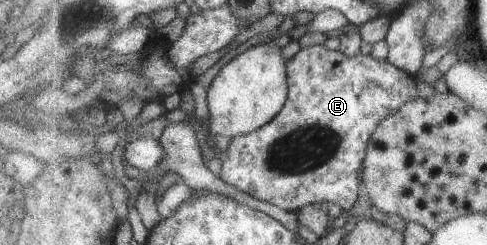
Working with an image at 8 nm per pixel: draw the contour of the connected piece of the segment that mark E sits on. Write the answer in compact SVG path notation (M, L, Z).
M324 45L302 48L294 58L288 60L286 72L289 89L284 108L262 128L230 140L228 158L222 163L219 177L240 192L295 214L303 206L316 203L326 207L338 204L345 213L354 206L361 196L359 193L365 190L362 164L366 160L366 148L372 134L390 113L394 114L406 102L418 98L417 80L389 60L378 60L371 54L361 53L352 57L339 50L328 50Z

